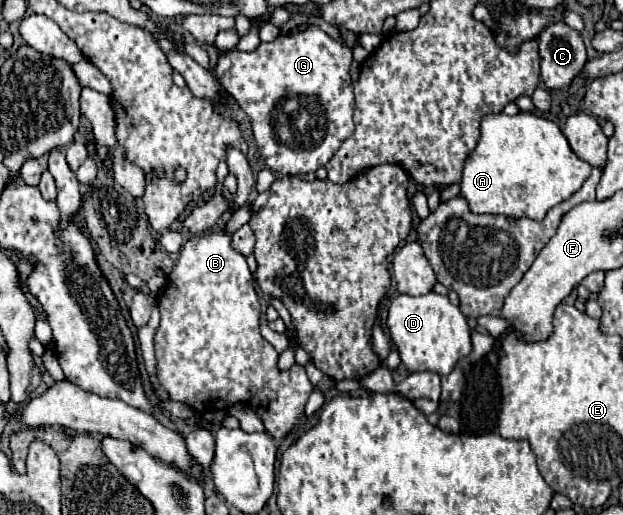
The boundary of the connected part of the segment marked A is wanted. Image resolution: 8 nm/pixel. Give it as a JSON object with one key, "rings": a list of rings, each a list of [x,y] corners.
{"rings":[[[490,113],[482,117],[476,149],[464,161],[460,197],[468,201],[472,213],[542,221],[552,207],[582,187],[590,171],[592,167],[574,155],[554,121],[532,113],[518,113],[514,117]]]}

